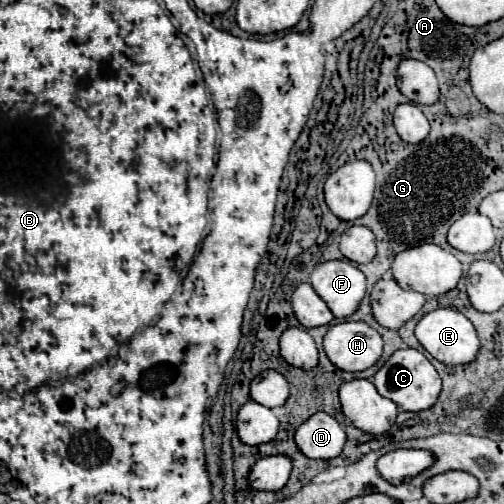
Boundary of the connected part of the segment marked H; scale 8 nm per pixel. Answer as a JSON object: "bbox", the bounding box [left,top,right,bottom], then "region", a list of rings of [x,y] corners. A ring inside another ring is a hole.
{"bbox":[324,321,382,371],"region":[[[342,321],[324,335],[328,359],[342,371],[364,371],[382,355],[382,337],[362,321]]]}

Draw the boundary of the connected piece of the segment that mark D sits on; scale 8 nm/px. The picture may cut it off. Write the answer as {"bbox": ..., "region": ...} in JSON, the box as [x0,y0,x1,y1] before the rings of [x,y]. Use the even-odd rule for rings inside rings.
{"bbox":[294,413,346,459],"region":[[[316,413],[296,429],[294,441],[310,459],[332,459],[342,451],[346,433],[334,417],[328,413]]]}

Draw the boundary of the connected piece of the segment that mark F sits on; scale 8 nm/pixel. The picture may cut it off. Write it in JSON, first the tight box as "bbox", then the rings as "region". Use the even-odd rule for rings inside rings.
{"bbox":[310,261,366,319],"region":[[[348,261],[320,263],[310,275],[310,285],[338,319],[352,315],[366,293],[364,273]]]}

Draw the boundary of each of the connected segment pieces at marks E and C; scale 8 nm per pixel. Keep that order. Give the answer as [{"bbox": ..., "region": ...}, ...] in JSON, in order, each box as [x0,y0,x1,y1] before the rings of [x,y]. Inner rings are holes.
[{"bbox":[416,309,480,365],"region":[[[436,309],[426,313],[418,325],[416,325],[416,339],[420,341],[420,345],[438,361],[446,363],[446,365],[462,365],[462,363],[470,363],[480,347],[478,335],[474,325],[456,309]]]},{"bbox":[374,349,440,411],"region":[[[400,349],[396,351],[374,375],[374,387],[378,389],[378,393],[390,401],[394,401],[398,407],[402,407],[404,411],[424,411],[430,409],[438,395],[440,395],[440,377],[436,373],[436,369],[432,367],[432,363],[416,349]]]}]

